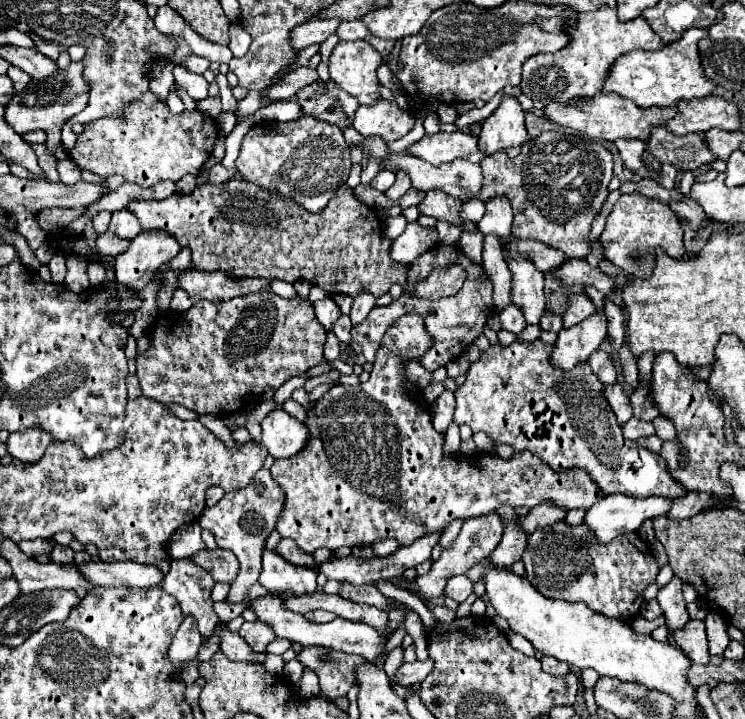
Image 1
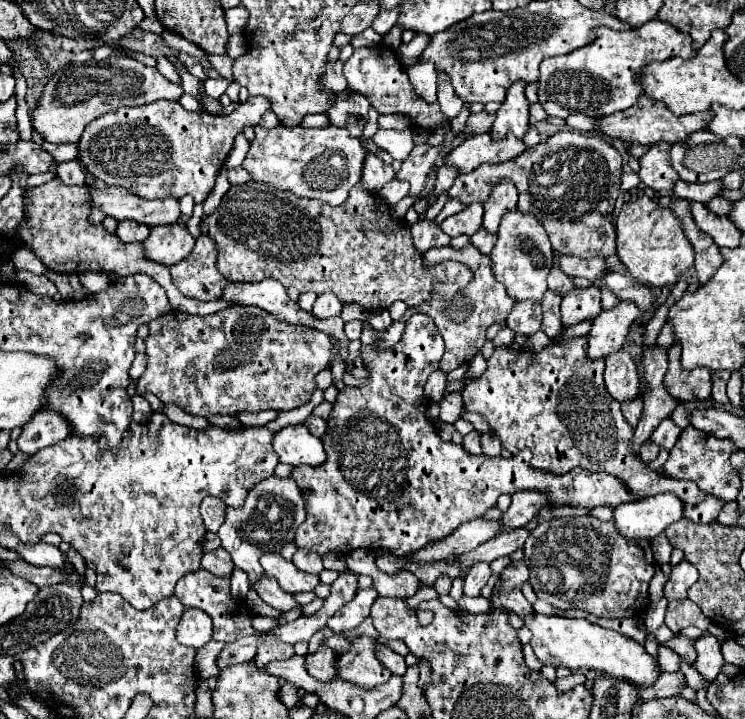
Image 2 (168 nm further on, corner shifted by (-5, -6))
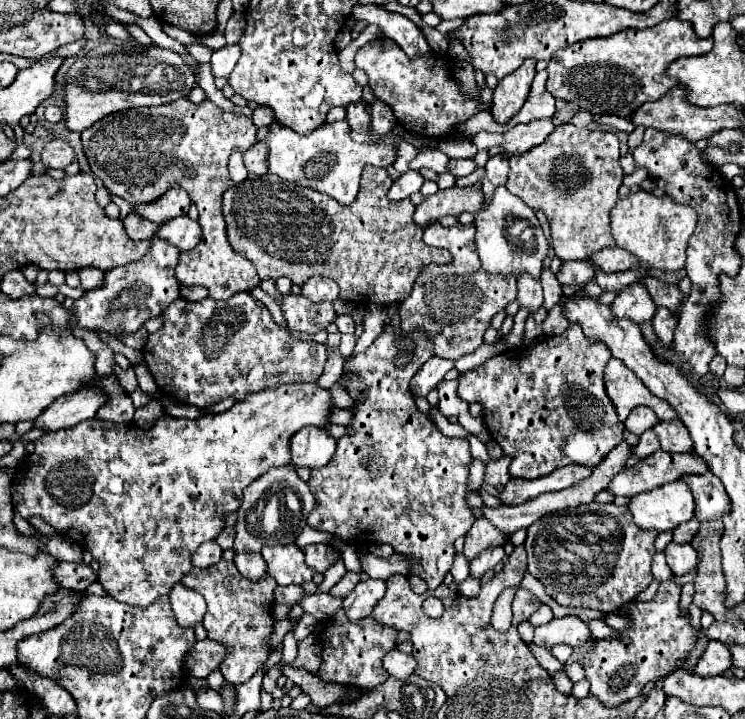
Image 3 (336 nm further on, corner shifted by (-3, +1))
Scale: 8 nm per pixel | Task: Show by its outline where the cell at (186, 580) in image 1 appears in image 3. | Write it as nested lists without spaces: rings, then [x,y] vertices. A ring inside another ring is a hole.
[[[224,558],[210,568],[196,568],[188,572],[182,580],[184,586],[194,588],[204,594],[208,604],[208,616],[204,620],[204,628],[208,638],[220,642],[226,648],[224,662],[220,664],[220,672],[230,684],[246,682],[264,662],[266,662],[266,640],[272,634],[274,618],[274,588],[276,582],[270,576],[264,576],[260,582],[248,582],[240,578],[234,562],[226,562]]]

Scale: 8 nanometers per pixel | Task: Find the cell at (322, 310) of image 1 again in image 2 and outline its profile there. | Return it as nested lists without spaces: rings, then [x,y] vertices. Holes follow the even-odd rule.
[[[326,291],[326,293],[318,295],[312,313],[314,313],[314,317],[326,319],[326,317],[336,317],[336,315],[340,315],[340,311],[342,311],[342,303],[338,301],[338,297],[336,297],[332,291]]]

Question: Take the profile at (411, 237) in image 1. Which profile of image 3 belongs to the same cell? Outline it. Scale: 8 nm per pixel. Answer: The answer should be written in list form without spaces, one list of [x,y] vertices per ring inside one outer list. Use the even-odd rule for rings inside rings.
[[[452,186],[448,190],[438,190],[434,196],[424,198],[414,212],[414,222],[420,226],[430,226],[436,224],[438,218],[452,214],[458,216],[462,212],[478,212],[480,206],[484,202],[482,190],[478,190],[476,186],[468,186],[468,188],[460,188],[460,186]]]

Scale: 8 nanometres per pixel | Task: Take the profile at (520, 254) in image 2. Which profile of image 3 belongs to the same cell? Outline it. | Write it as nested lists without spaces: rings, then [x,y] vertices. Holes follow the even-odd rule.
[[[498,186],[494,190],[492,202],[488,206],[482,206],[480,214],[474,214],[474,226],[476,226],[476,250],[484,270],[492,274],[528,272],[534,278],[540,278],[548,242],[542,234],[534,210],[528,204],[524,204],[518,196],[512,196],[506,190],[506,186]]]

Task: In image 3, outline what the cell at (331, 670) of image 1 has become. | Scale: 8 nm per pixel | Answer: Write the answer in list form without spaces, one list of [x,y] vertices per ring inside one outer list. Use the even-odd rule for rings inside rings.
[[[314,636],[304,638],[302,642],[298,642],[298,656],[294,658],[292,666],[296,668],[304,668],[312,674],[316,674],[316,670],[322,664],[322,650],[320,650],[320,642],[316,642]]]

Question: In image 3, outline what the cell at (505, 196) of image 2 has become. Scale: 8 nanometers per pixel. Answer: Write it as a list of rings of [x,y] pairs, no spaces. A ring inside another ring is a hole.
[[[498,154],[498,156],[492,156],[486,164],[486,176],[482,180],[482,192],[484,192],[484,202],[488,204],[492,200],[492,192],[496,186],[502,186],[506,184],[508,180],[508,160]]]

